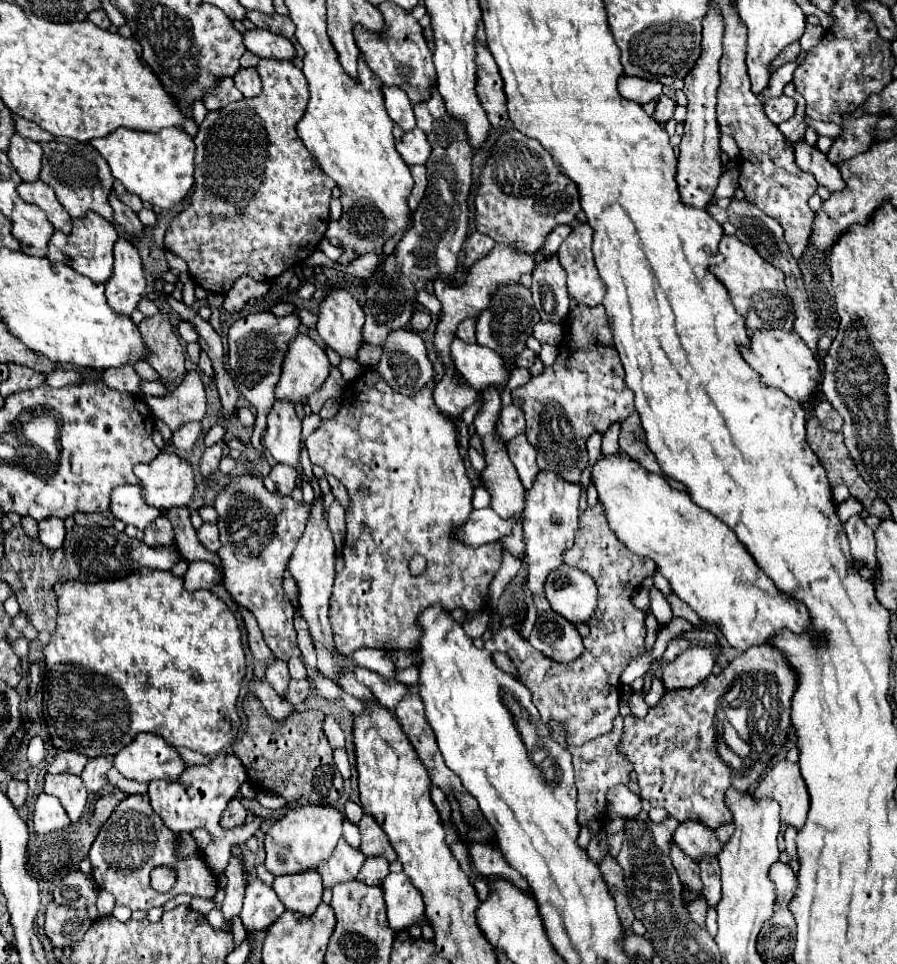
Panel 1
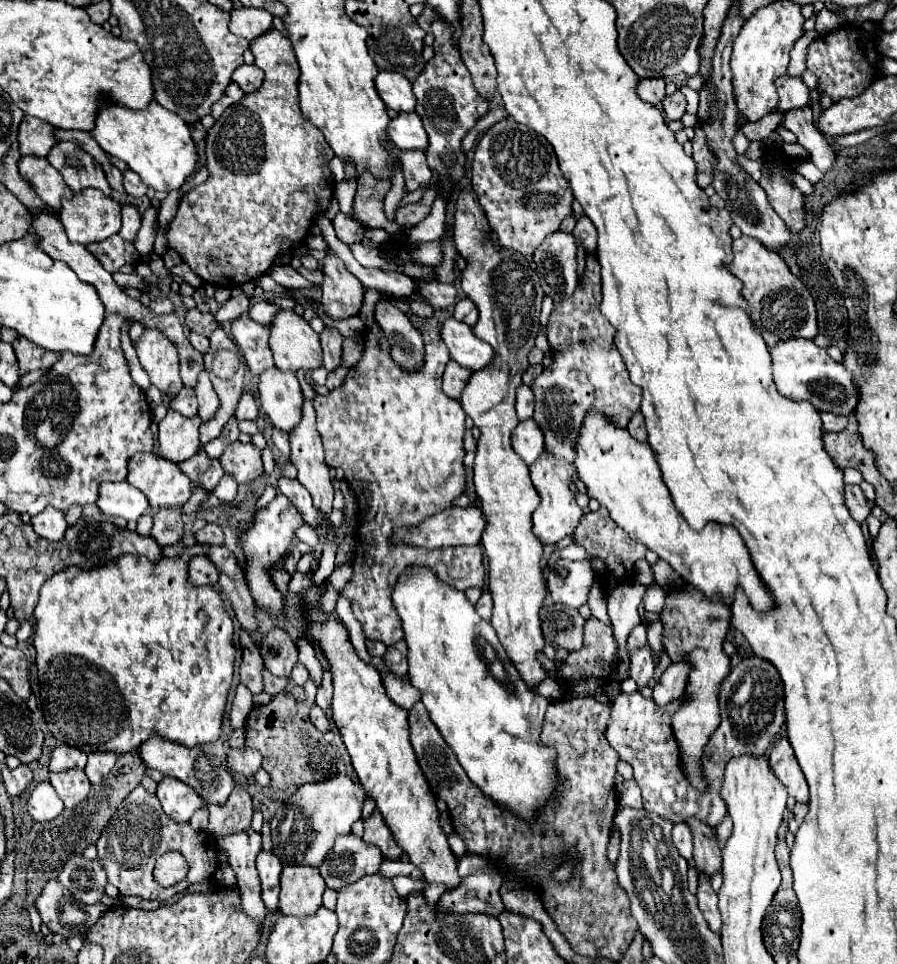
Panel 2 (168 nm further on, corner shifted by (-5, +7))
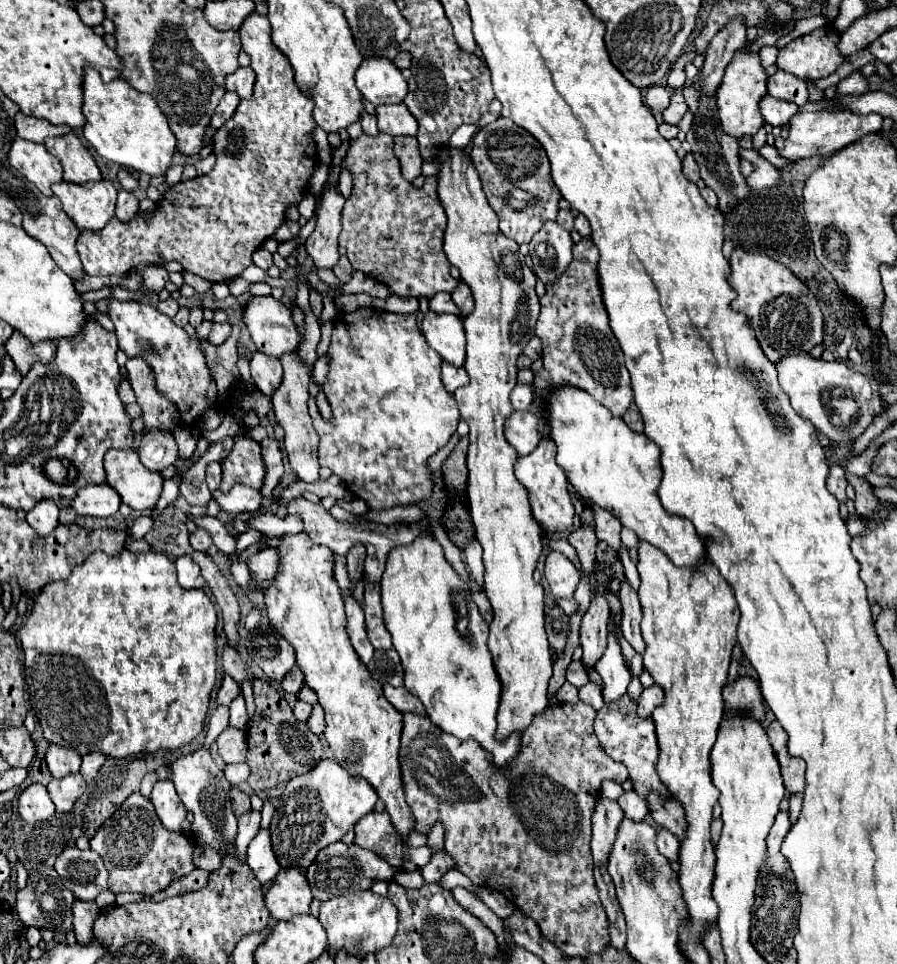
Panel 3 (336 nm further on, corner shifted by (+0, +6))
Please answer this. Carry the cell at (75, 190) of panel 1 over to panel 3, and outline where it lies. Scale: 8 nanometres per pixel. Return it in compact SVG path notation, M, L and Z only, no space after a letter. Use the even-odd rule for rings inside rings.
M75 132L45 138L45 146L51 154L61 160L63 166L63 180L83 184L83 182L97 182L101 178L101 170L97 168L95 158L83 146L81 138Z

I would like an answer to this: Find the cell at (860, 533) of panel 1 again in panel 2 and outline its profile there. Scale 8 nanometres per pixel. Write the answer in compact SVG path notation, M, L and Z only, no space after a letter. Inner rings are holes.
M846 485L846 505L850 509L850 515L856 523L866 523L868 515L870 515L870 507L868 507L868 501L866 501L866 495L862 493L862 489L858 485Z

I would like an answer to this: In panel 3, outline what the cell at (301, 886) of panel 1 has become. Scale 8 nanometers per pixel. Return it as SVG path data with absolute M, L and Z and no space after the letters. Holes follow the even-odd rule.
M295 868L279 870L265 894L265 904L275 920L291 920L295 914L309 914L311 900L307 878Z

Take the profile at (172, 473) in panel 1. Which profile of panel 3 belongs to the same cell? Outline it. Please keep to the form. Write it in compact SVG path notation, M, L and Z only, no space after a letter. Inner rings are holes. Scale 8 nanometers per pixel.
M107 450L105 454L107 484L117 490L121 502L133 510L151 510L163 490L159 472L147 470L135 450Z

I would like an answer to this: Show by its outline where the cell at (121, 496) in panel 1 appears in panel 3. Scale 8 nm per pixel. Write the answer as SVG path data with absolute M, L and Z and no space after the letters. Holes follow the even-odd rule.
M87 484L77 490L71 508L79 516L97 516L97 518L109 518L113 516L121 506L119 494L111 490L107 484Z

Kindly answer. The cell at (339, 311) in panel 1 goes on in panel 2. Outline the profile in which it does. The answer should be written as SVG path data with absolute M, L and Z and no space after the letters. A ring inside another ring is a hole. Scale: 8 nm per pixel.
M326 255L322 261L324 283L322 283L322 307L324 313L336 321L356 317L364 303L362 283L344 267L344 263L334 255Z

